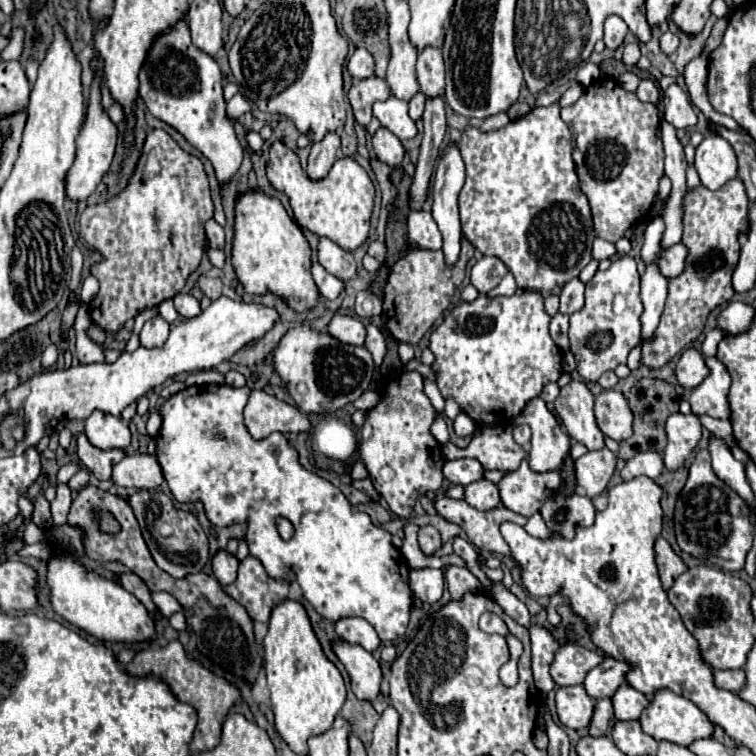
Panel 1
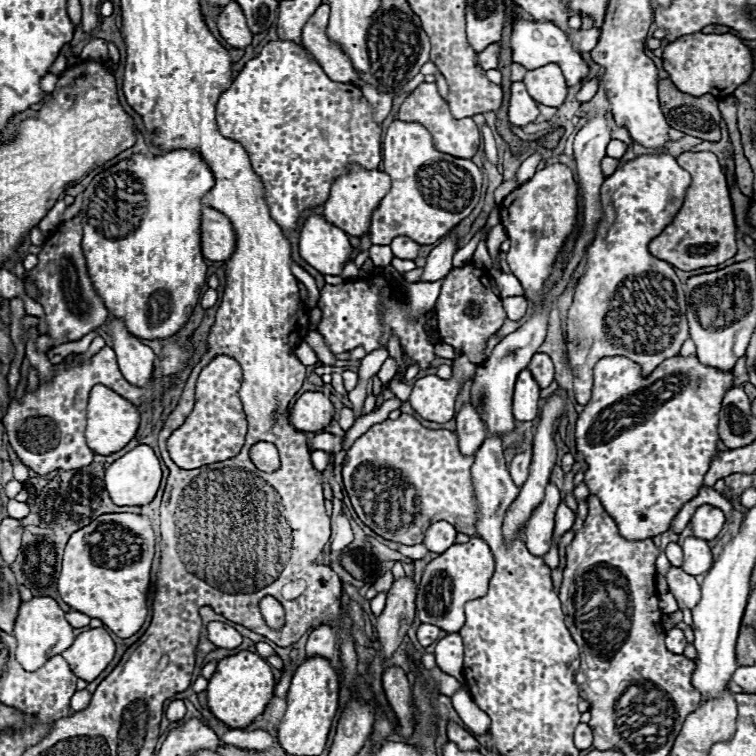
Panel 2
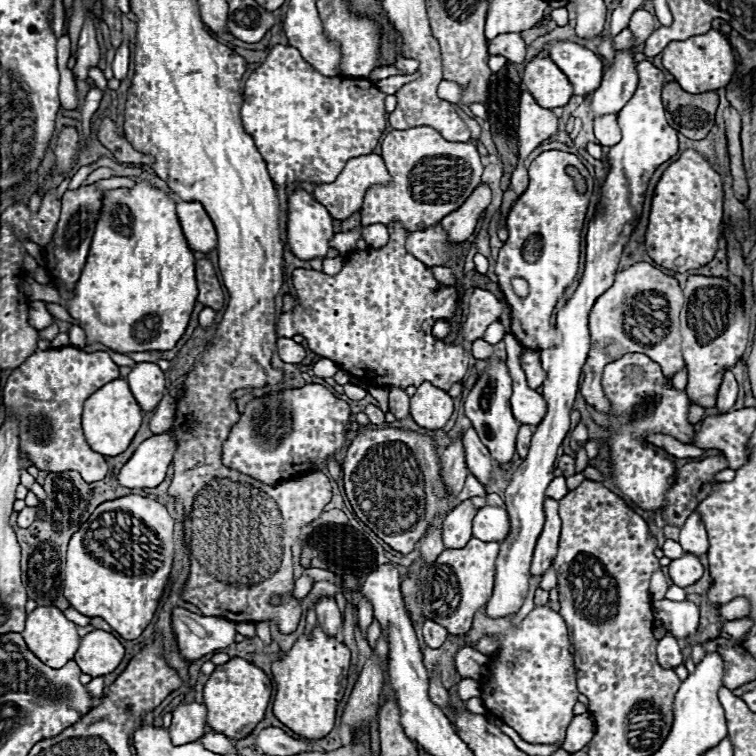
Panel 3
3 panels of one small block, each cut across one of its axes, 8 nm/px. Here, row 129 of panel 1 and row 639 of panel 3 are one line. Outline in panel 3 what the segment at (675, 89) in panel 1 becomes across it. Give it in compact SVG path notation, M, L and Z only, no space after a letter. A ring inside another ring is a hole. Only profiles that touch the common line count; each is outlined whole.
M660 600L652 604L654 616L662 620L666 632L676 640L692 638L698 630L698 606L694 602L670 602Z

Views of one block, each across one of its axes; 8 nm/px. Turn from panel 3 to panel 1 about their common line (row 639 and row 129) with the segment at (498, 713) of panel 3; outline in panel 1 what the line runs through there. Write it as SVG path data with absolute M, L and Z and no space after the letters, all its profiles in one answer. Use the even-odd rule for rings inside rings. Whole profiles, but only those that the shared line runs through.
M560 106L534 108L526 116L492 132L468 126L458 142L466 164L466 182L458 198L462 236L482 254L500 258L524 290L554 290L576 278L592 260L592 214L586 196L578 186L572 160L570 128L560 118Z

